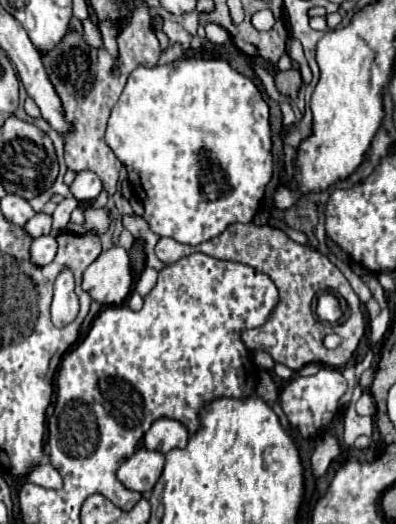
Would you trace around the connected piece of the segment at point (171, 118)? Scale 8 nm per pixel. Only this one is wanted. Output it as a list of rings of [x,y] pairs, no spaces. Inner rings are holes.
[[[175,60],[171,64],[165,66],[155,66],[155,68],[137,68],[129,74],[127,84],[123,94],[119,96],[117,104],[111,110],[111,118],[107,124],[107,134],[105,140],[109,144],[109,148],[117,154],[117,158],[129,168],[129,182],[133,186],[133,192],[137,194],[137,198],[141,198],[143,206],[145,206],[145,214],[143,218],[149,222],[151,230],[159,236],[169,236],[175,238],[181,244],[201,244],[205,240],[215,238],[217,234],[221,234],[229,224],[235,222],[251,222],[255,212],[261,208],[263,202],[263,194],[265,194],[265,186],[269,184],[271,176],[273,176],[273,156],[271,156],[271,128],[269,128],[269,106],[263,102],[261,92],[257,90],[257,86],[251,82],[251,78],[239,74],[237,70],[233,70],[229,66],[229,62],[225,60]],[[211,168],[217,168],[223,174],[223,184],[227,190],[221,192],[221,196],[217,200],[209,200],[203,192],[203,184],[201,184],[201,174],[207,174]]]

